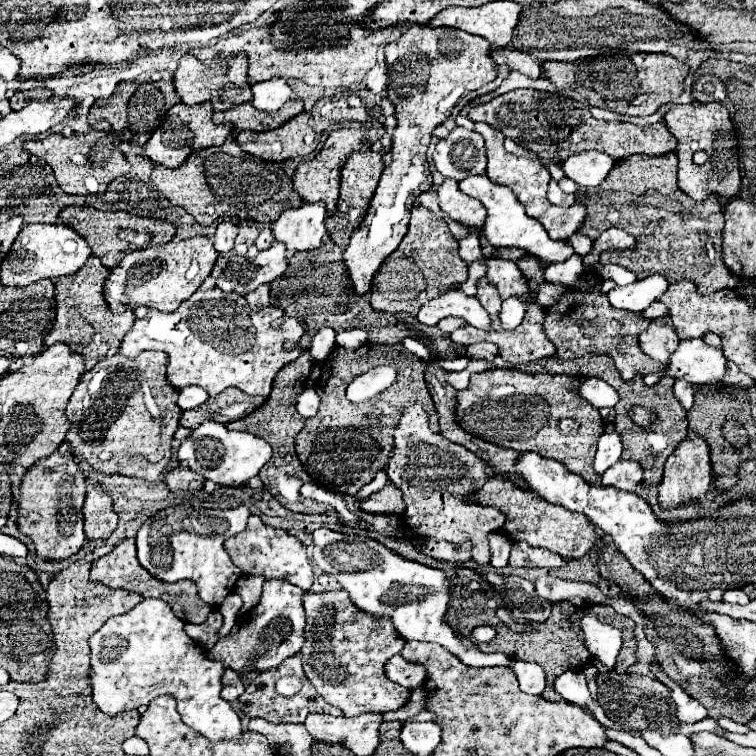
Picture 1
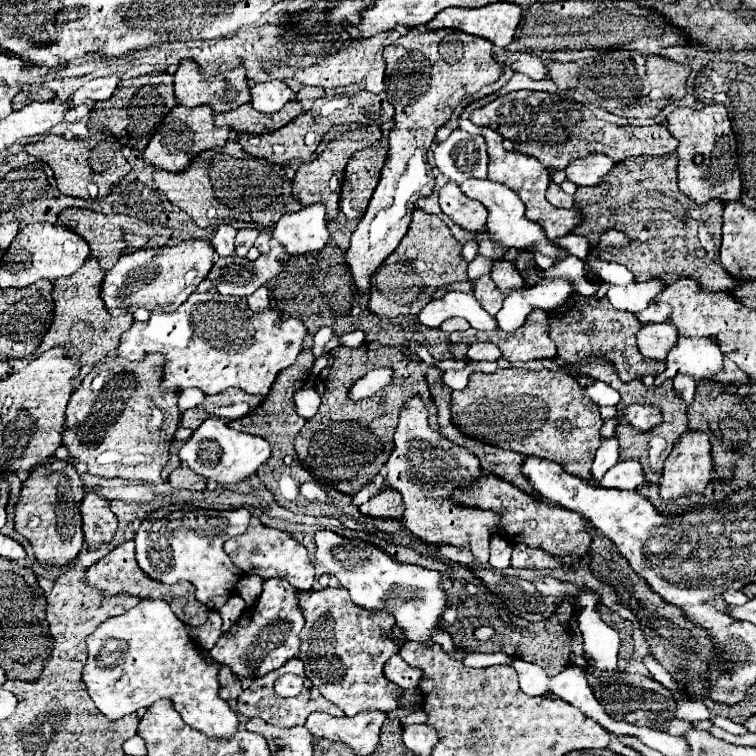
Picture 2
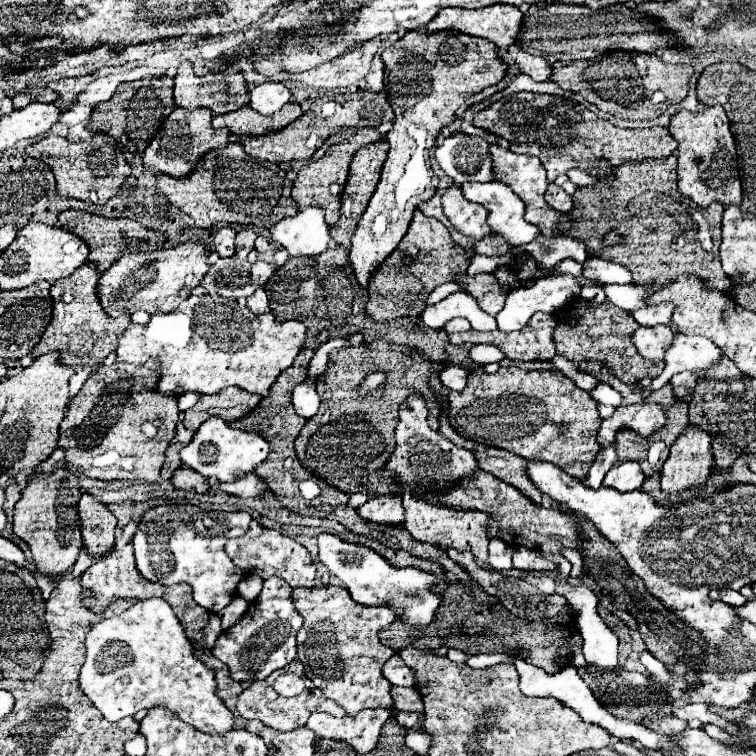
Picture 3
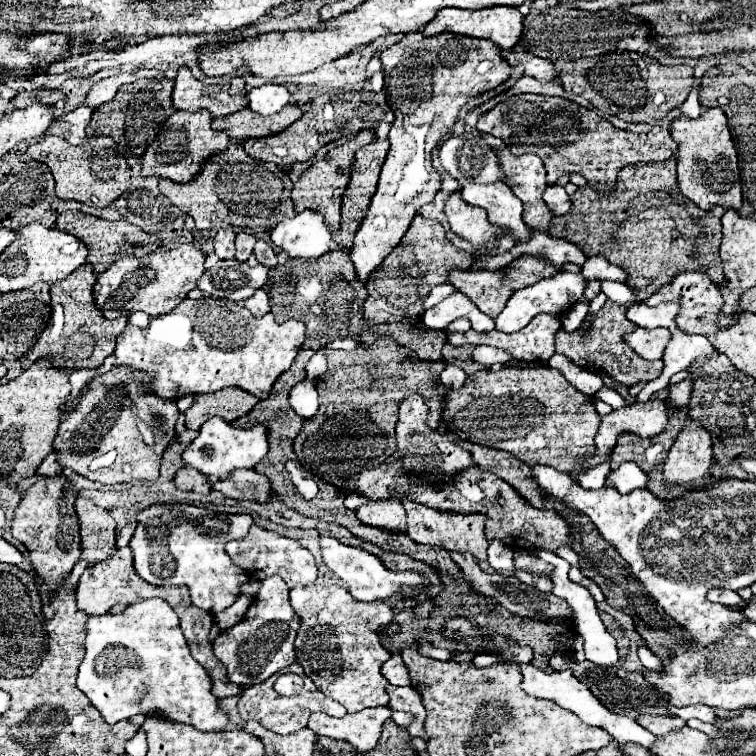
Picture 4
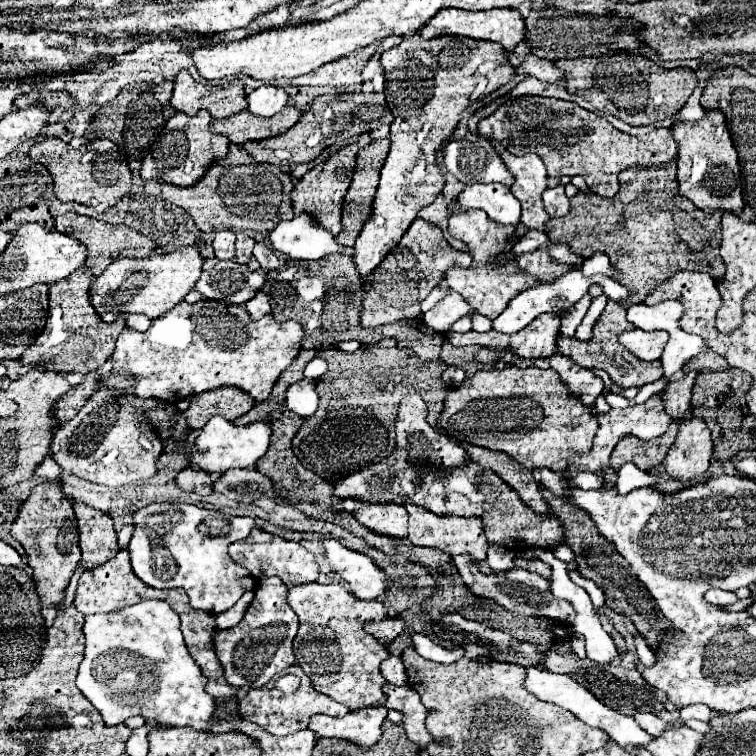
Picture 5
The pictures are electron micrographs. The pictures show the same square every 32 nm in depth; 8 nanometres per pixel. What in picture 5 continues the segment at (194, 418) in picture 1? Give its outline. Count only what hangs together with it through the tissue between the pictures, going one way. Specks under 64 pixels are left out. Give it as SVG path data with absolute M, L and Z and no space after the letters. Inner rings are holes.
M224 386L212 392L204 392L200 396L192 396L190 406L186 410L186 418L192 430L200 430L216 414L224 416L226 420L236 420L238 416L246 414L252 406L254 400L240 388Z

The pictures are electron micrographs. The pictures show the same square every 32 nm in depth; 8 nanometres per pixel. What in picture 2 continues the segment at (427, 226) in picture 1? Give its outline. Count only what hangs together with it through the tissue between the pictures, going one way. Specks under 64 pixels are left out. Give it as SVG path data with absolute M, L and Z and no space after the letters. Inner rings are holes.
M418 208L412 214L408 234L370 280L368 310L378 318L418 314L430 302L436 288L466 280L466 268L468 262L462 260L460 244L452 238L448 226L438 216L426 214Z

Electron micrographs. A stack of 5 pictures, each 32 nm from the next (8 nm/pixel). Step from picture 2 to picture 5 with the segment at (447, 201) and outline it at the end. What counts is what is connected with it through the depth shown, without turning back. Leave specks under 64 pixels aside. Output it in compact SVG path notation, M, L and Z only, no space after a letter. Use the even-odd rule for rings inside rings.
M480 210L458 212L456 216L452 214L448 218L448 234L456 240L462 240L468 246L472 264L470 264L470 268L462 268L462 266L448 268L448 272L444 274L444 284L448 288L454 288L460 296L464 296L464 300L470 304L472 312L484 314L490 320L498 318L502 314L502 310L508 308L510 300L514 296L518 296L520 292L534 288L536 284L544 284L544 282L550 284L556 278L560 278L562 274L574 270L574 266L570 266L570 264L556 262L548 254L546 246L540 246L538 250L534 250L530 254L510 256L506 262L500 262L500 256L510 252L508 242L512 238L516 238L516 232L512 232L512 228L508 228L508 226L488 220L488 216Z

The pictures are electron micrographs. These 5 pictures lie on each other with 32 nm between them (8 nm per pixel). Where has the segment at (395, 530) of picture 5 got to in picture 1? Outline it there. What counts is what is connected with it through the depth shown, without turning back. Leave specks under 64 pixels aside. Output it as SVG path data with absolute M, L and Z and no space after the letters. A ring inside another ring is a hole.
M386 484L380 492L372 494L366 502L362 502L360 510L370 512L370 514L394 514L394 516L402 516L404 514L402 492L396 486Z

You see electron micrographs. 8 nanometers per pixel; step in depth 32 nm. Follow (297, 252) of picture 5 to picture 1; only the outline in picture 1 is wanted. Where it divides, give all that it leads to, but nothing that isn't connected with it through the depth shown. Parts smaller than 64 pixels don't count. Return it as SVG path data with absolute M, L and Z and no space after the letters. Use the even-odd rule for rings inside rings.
M320 202L302 204L300 208L286 210L272 224L272 234L288 250L304 252L314 250L328 240L328 230L324 226L326 208Z

